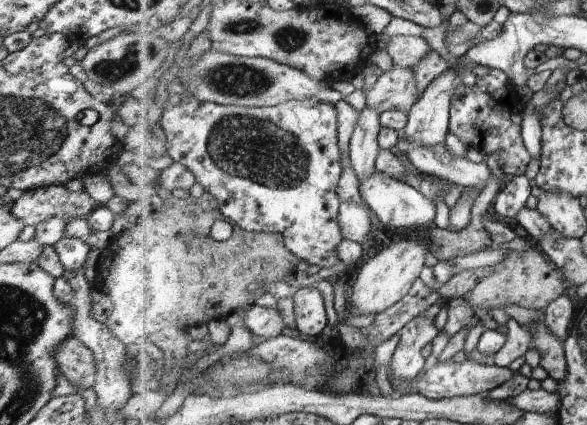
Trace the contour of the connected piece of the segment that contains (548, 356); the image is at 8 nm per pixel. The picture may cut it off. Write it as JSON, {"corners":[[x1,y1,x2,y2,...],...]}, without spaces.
{"corners":[[531,320,521,327,532,332,529,348,535,349,541,355,541,367,545,367,548,376,557,382,565,379,568,374,566,344,546,323,541,320]]}

